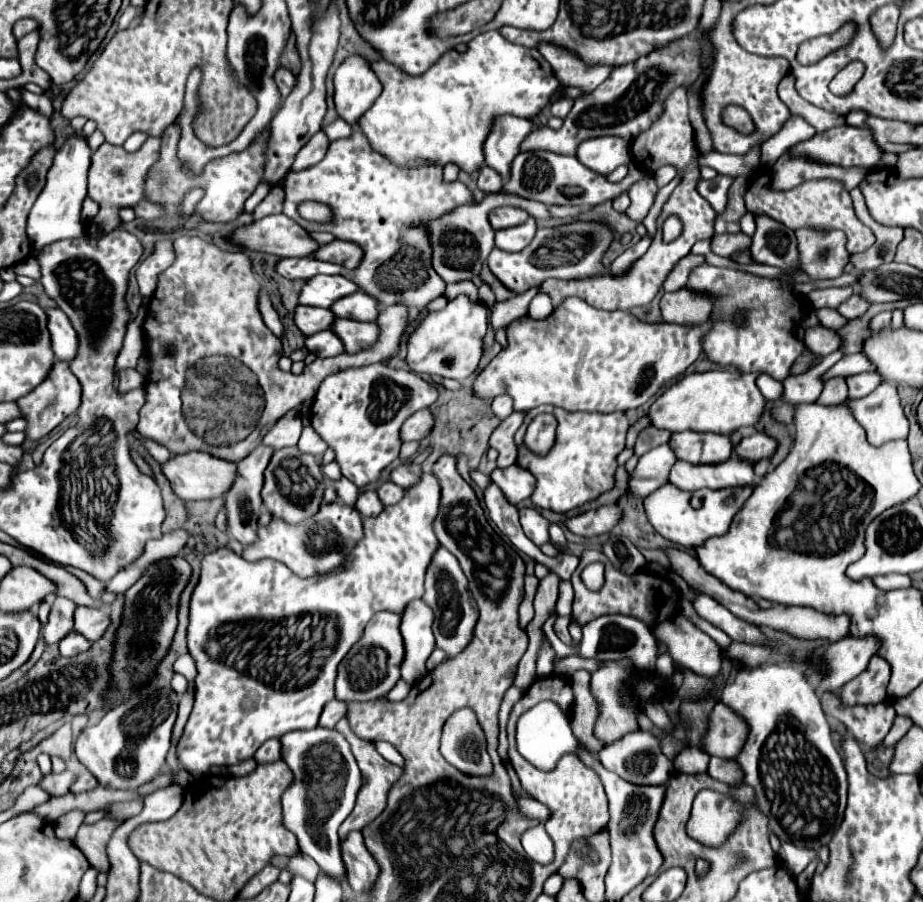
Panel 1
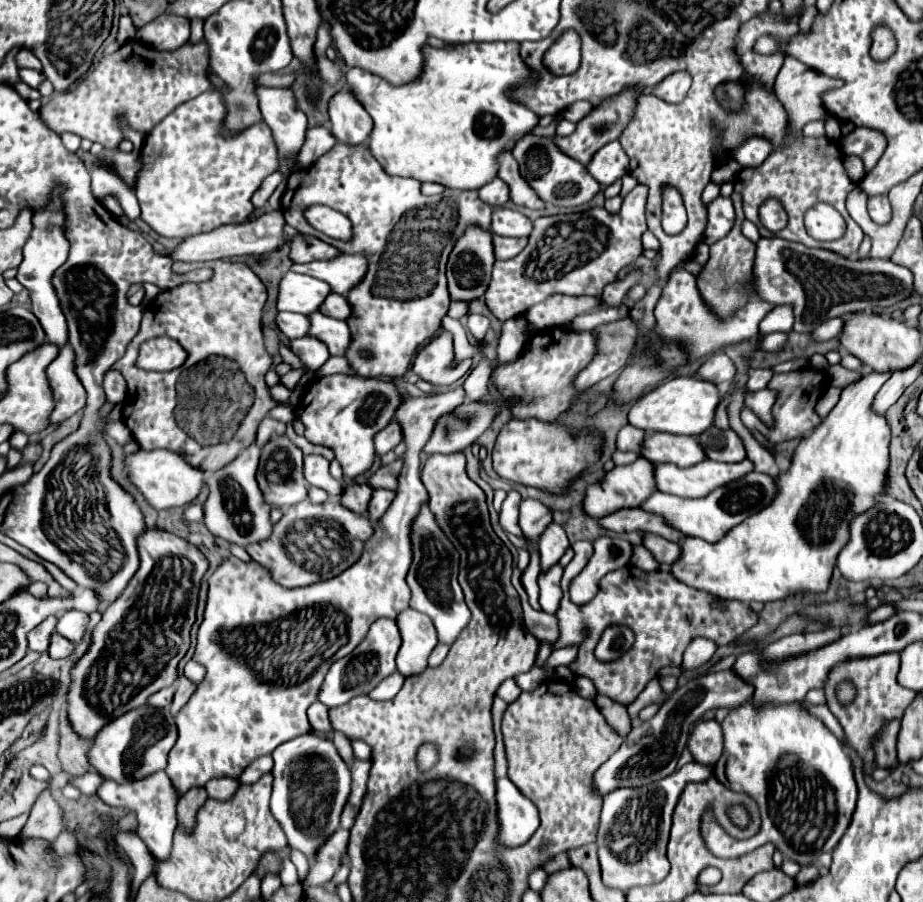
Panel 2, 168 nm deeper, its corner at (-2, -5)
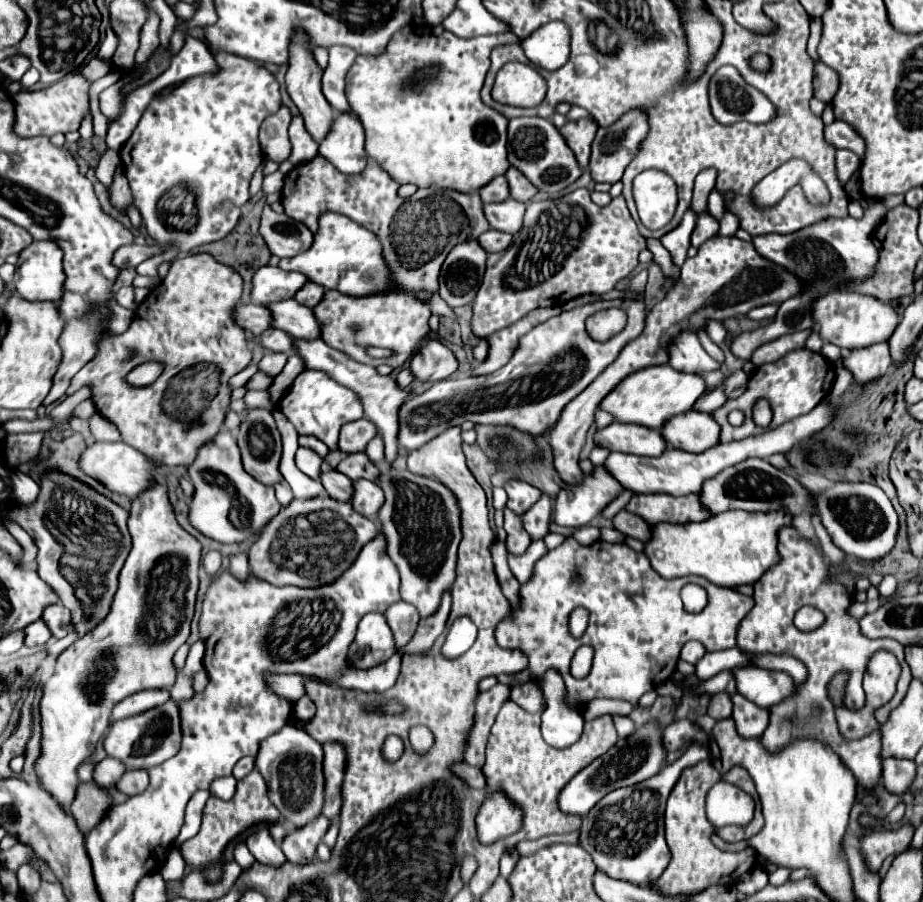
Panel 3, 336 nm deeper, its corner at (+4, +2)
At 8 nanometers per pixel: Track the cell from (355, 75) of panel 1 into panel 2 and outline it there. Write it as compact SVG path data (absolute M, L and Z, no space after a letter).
M348 88L332 96L328 114L332 122L332 136L338 142L350 146L368 142L368 136L372 132L372 118Z

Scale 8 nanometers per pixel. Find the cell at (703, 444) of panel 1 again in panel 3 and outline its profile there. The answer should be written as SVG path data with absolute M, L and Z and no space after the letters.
M614 421L602 431L596 431L594 439L596 445L606 447L610 451L634 453L644 457L660 457L668 449L668 443L660 431L642 425L626 425L618 421Z

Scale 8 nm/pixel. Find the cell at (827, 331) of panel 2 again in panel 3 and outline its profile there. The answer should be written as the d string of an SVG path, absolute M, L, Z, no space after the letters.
M804 329L804 331L796 331L796 333L788 333L788 335L782 335L770 343L764 343L760 345L754 353L752 353L752 363L756 363L758 367L764 365L764 363L770 363L770 361L776 361L780 357L784 357L786 353L790 353L792 349L798 349L798 347L804 347L806 345L806 339L810 337L814 329Z

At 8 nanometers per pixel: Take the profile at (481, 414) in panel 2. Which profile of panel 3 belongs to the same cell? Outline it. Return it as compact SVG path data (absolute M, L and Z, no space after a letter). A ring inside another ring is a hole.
M600 301L552 317L520 339L512 359L502 369L482 377L444 379L434 383L428 391L414 395L402 407L402 447L408 451L418 449L444 431L460 427L464 421L512 425L520 431L542 435L546 427L558 421L564 405L582 393L610 363L614 363L628 341L642 333L646 315L642 301ZM610 307L620 307L626 313L626 327L606 343L598 343L586 333L584 321L598 309Z

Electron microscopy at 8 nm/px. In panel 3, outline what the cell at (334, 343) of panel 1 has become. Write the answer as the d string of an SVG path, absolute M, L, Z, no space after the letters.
M266 329L266 333L260 335L260 343L268 351L282 351L282 353L296 353L296 341L290 333L280 329Z

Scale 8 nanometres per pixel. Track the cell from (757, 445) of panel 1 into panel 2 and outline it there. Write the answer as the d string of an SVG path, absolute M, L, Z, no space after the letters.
M712 426L712 428L708 428L708 432L702 432L700 436L696 436L696 440L706 450L708 460L738 462L738 460L746 458L742 440L732 430L720 430L720 428Z

